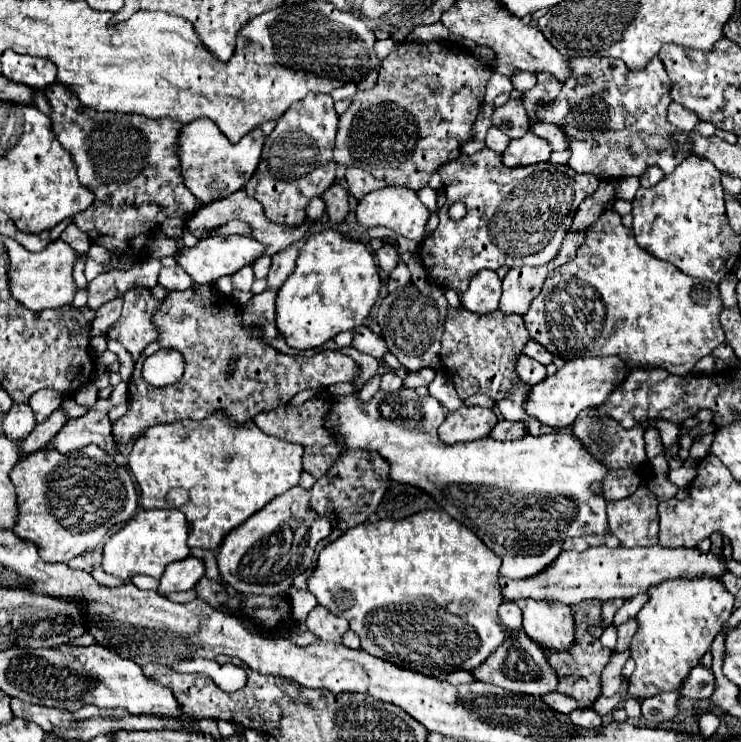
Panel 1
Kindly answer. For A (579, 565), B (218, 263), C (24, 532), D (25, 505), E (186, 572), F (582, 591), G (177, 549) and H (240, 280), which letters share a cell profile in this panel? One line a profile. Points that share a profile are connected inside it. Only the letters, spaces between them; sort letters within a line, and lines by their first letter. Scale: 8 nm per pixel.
A F
B
C D
E
G
H

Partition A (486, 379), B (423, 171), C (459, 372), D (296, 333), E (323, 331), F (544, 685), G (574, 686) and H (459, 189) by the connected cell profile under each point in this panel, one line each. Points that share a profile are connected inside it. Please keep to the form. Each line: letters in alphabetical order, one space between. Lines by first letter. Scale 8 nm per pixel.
A C
B
D E
F
G
H

